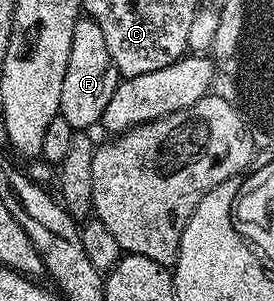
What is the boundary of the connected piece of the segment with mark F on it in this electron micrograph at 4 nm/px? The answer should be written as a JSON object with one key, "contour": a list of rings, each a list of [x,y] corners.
{"contour":[[[81,19],[74,27],[74,39],[70,42],[70,63],[66,63],[66,79],[62,82],[62,103],[59,116],[70,123],[73,131],[88,131],[100,125],[100,116],[106,111],[106,103],[114,96],[122,78],[118,67],[114,67],[114,59],[110,59],[110,50],[106,47],[106,38],[102,35],[102,27],[90,19]]]}

